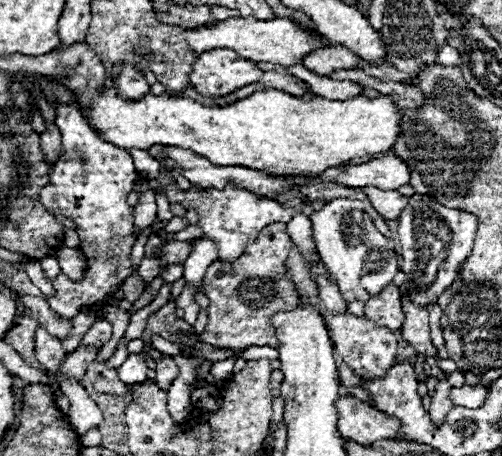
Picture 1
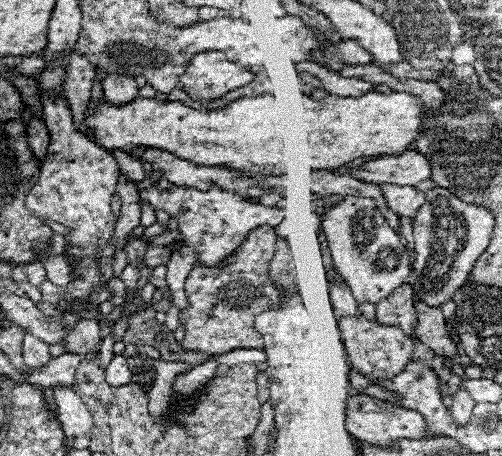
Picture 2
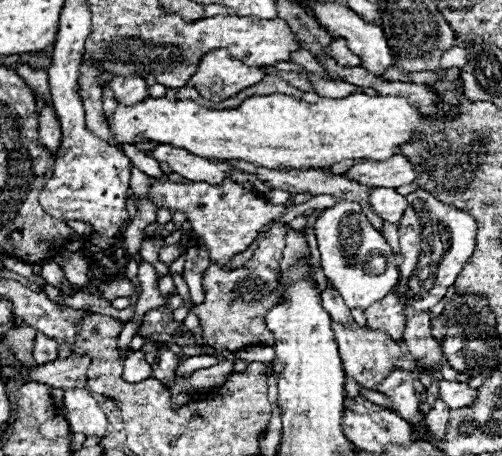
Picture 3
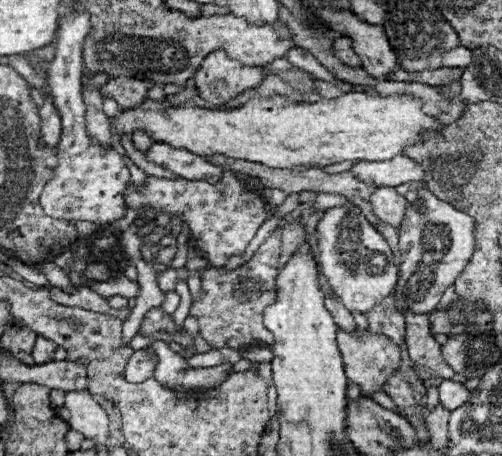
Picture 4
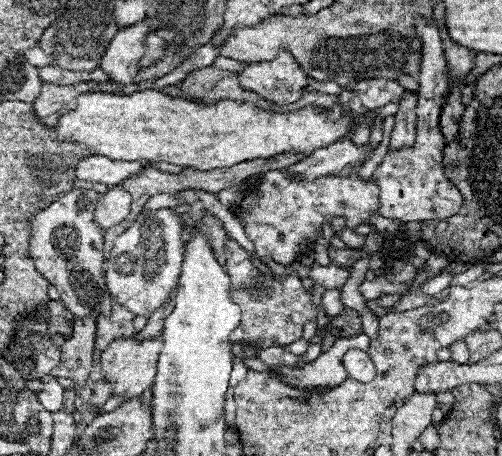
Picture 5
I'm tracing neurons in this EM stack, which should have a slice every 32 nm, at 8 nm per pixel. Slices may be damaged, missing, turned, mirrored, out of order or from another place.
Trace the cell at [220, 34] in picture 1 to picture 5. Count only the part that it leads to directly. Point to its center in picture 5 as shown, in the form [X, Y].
[376, 23]

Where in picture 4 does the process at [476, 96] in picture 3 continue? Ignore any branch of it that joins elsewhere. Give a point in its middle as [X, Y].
[490, 77]

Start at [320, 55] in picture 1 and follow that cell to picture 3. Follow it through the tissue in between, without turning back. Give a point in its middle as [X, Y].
[339, 49]

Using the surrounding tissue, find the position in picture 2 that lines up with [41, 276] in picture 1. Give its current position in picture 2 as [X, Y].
[26, 279]

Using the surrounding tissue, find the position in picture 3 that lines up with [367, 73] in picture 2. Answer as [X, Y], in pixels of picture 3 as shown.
[354, 76]

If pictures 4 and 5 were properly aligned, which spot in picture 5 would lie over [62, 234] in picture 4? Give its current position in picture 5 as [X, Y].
[439, 234]

